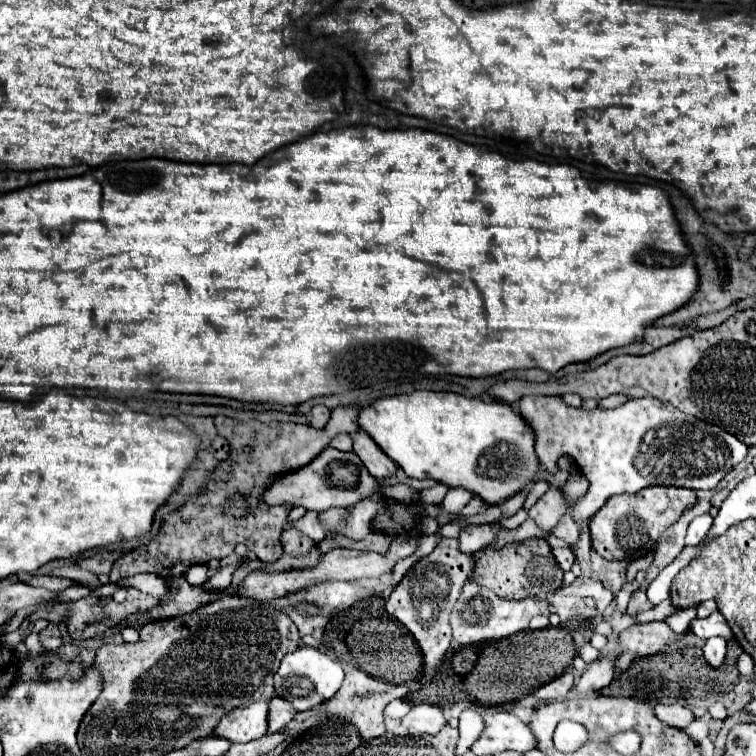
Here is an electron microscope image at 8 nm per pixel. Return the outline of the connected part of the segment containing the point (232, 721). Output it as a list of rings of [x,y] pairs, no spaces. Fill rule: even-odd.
[[[256,700],[246,708],[234,708],[216,726],[216,736],[232,742],[250,742],[268,732],[268,700]]]

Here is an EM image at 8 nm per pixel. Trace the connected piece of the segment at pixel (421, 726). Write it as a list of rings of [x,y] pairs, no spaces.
[[[430,704],[414,705],[410,713],[402,719],[402,725],[412,736],[434,735],[446,724],[446,718],[438,706]]]

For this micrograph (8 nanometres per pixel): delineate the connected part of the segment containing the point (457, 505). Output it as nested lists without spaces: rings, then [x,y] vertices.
[[[450,488],[440,506],[442,506],[446,512],[450,512],[450,514],[460,514],[462,508],[464,508],[472,498],[476,498],[476,494],[474,494],[474,492],[468,492],[466,488]]]

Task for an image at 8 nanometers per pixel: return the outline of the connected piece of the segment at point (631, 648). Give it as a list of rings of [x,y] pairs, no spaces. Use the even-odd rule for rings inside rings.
[[[664,620],[650,624],[634,624],[626,628],[618,636],[616,674],[626,672],[636,658],[660,654],[674,642],[676,642],[676,632],[672,632],[672,628]]]

